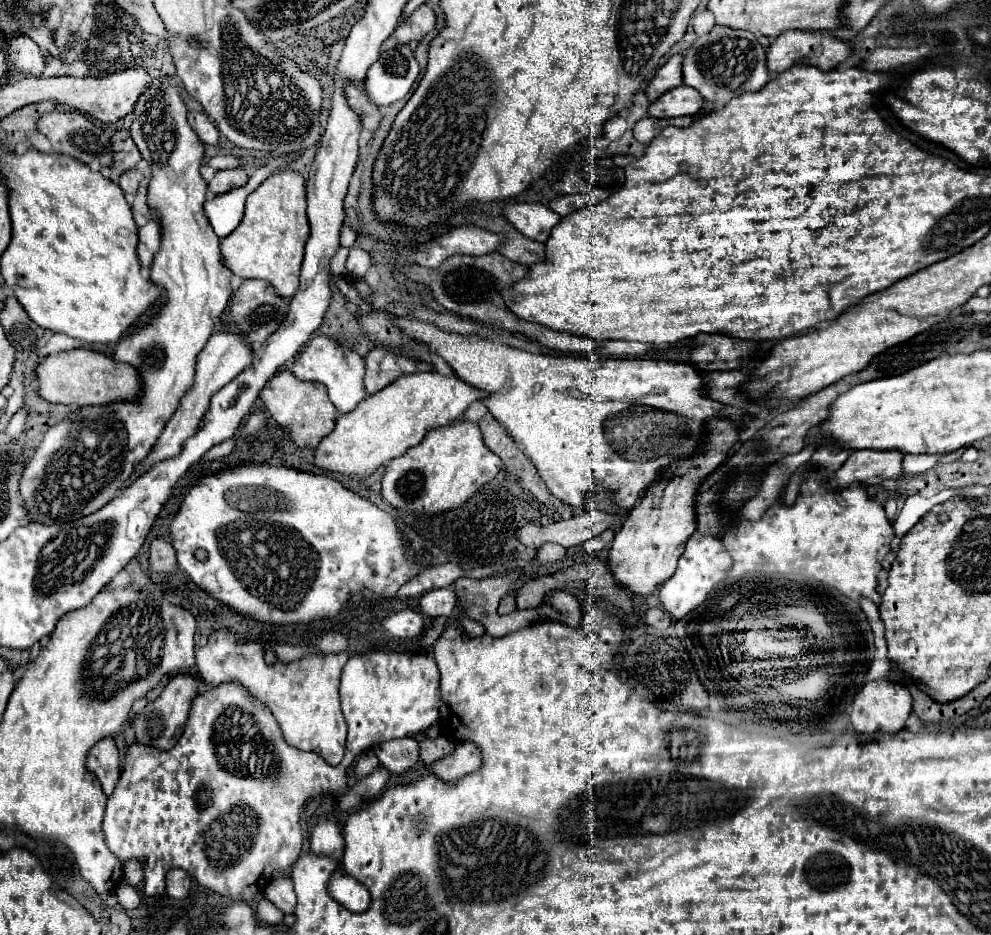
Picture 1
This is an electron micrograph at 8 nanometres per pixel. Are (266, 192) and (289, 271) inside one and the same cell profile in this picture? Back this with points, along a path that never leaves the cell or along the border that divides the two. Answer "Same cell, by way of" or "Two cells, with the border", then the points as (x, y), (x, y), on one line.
Same cell, by way of (282, 218), (293, 232), (287, 270)

